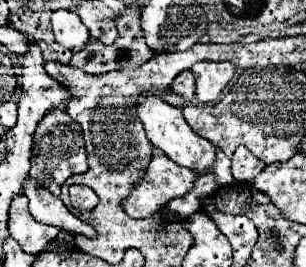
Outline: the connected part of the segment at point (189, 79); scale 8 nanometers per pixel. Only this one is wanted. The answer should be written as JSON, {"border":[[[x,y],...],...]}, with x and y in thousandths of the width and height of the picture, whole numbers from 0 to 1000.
{"border":[[[595,266],[575,296],[569,296],[569,311],[562,311],[562,348],[575,348],[575,356],[595,356],[595,363],[608,363],[608,371],[634,371],[634,281],[627,281],[627,266]]]}

